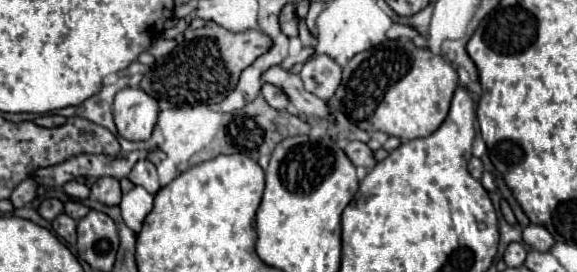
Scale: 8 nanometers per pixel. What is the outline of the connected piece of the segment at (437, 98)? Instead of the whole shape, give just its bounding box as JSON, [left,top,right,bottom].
[332,40,458,140]

